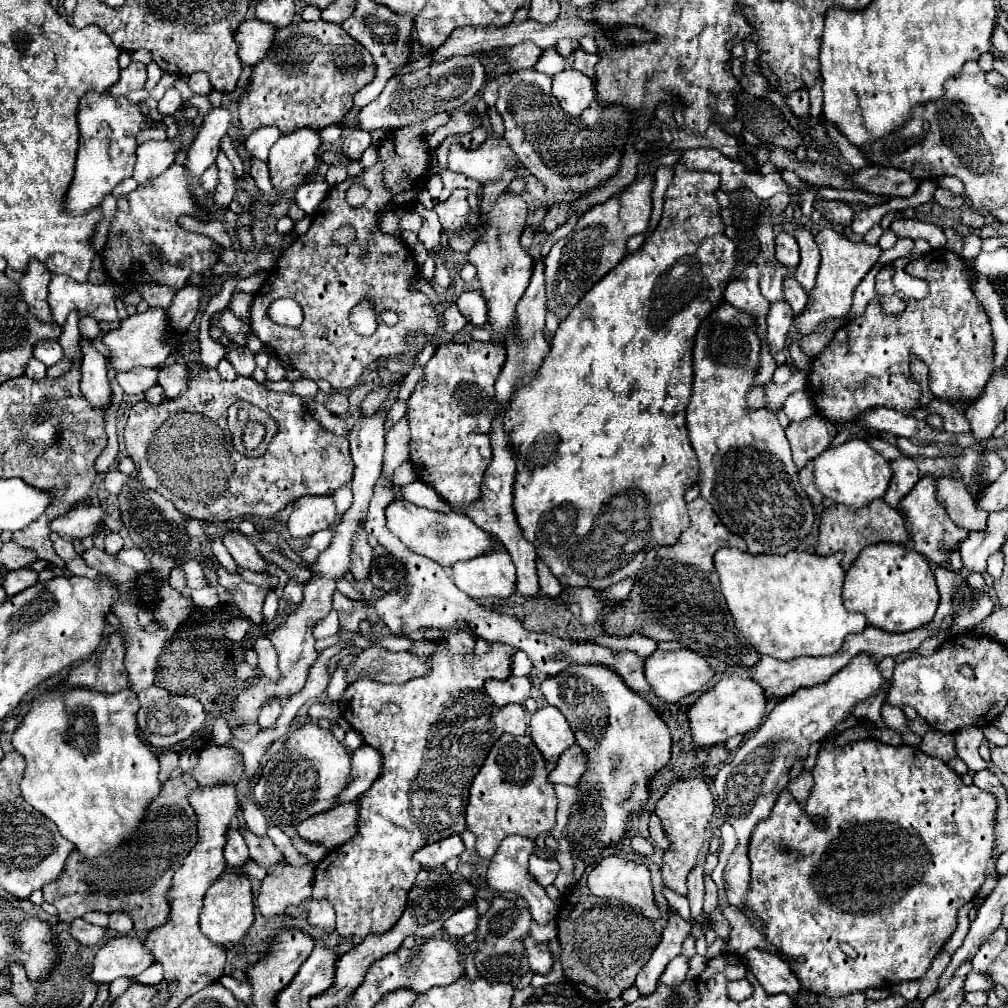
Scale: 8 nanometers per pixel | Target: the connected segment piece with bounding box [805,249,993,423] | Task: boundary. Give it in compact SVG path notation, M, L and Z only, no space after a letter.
M933 249L927 255L907 263L905 273L927 281L929 293L921 301L907 299L907 309L899 317L885 315L879 307L879 301L871 301L863 317L857 317L847 325L843 325L841 329L837 329L833 333L831 343L815 357L815 367L811 365L811 373L807 373L805 393L809 395L817 413L823 413L827 421L831 423L857 421L861 413L875 407L889 407L903 415L911 415L919 406L921 389L911 377L909 355L917 355L917 359L921 359L929 367L929 389L935 397L945 401L951 399L973 401L979 397L979 393L983 393L983 387L993 369L993 337L989 317L971 291L969 269L953 251Z

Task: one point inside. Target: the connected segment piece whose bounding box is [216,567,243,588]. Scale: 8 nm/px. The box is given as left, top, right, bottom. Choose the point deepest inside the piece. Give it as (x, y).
(226, 579)

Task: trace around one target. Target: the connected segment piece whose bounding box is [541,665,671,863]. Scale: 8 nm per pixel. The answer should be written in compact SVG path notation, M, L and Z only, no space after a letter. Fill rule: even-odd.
M573 665L557 677L547 677L541 693L565 715L577 745L587 753L589 767L575 785L577 801L563 837L569 839L575 857L595 863L601 849L627 837L629 825L645 809L653 775L671 759L671 733L661 715L607 667Z

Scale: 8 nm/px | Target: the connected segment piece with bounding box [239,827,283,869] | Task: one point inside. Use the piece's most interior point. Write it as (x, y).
(262, 851)

